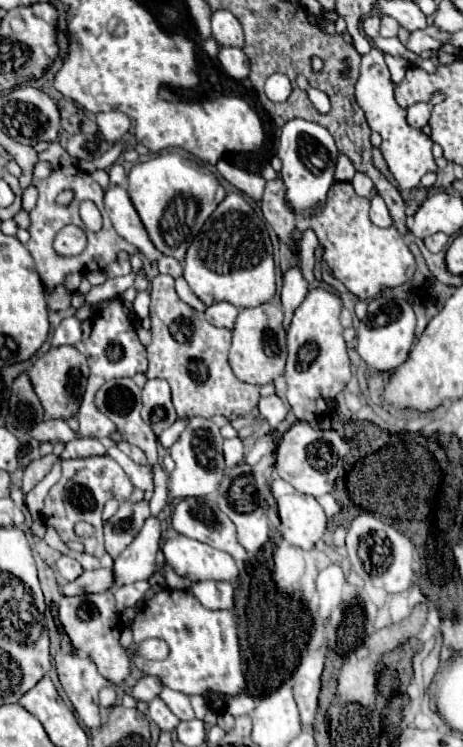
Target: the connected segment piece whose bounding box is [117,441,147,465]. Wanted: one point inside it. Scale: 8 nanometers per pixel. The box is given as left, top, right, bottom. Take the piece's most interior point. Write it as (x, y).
(135, 453)

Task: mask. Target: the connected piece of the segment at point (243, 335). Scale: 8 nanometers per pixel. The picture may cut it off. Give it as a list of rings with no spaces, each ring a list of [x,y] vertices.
[[[263,303],[253,309],[241,309],[233,327],[233,343],[229,351],[229,365],[237,379],[253,385],[265,385],[283,375],[287,347],[283,331],[283,311],[273,303]]]

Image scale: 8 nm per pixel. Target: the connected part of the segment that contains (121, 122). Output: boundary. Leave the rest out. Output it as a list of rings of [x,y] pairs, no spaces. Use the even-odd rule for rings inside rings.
[[[109,111],[109,113],[99,113],[99,131],[103,133],[105,141],[121,141],[123,135],[129,131],[131,121],[125,113],[119,111]]]

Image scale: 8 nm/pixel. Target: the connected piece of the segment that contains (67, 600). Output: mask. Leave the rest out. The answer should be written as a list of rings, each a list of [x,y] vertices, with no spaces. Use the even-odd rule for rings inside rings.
[[[111,591],[95,593],[95,595],[83,595],[83,597],[63,597],[59,603],[59,621],[69,635],[75,651],[85,653],[87,657],[93,659],[97,665],[99,673],[113,681],[121,683],[130,673],[129,656],[127,651],[119,645],[119,631],[113,629],[109,633],[109,623],[119,623],[117,609],[115,609],[115,599]]]

